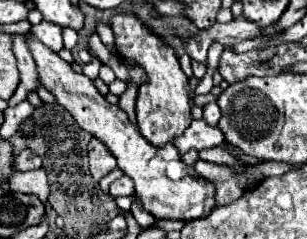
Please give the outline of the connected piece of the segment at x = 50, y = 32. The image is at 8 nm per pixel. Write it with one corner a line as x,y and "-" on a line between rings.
41,22
37,26
31,26
29,30
29,38
35,38
39,42
43,42
49,50
59,52
63,48
63,38
61,38
61,28
57,24
51,22

